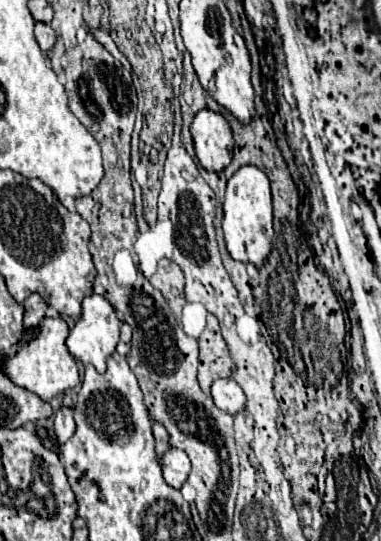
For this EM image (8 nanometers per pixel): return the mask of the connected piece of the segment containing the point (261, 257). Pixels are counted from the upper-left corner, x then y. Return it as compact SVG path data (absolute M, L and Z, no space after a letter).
M246 165L236 171L236 175L226 185L226 199L224 199L224 241L228 253L234 261L252 263L262 267L272 251L272 195L270 195L270 181L268 177L252 167Z

